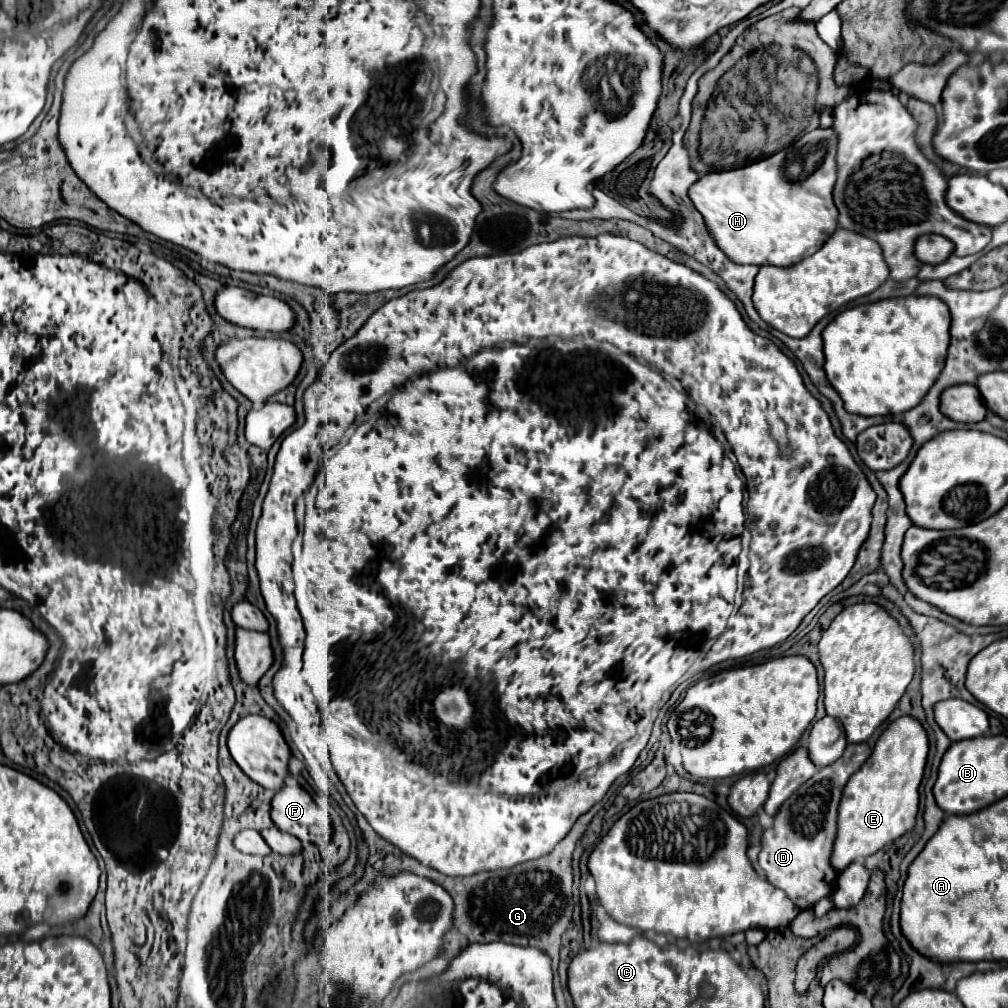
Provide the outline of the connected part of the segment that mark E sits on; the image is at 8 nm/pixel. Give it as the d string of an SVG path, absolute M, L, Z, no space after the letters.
M899 716L879 736L871 756L851 776L839 804L839 830L833 848L835 870L867 858L915 826L919 812L919 784L929 754L929 736L915 716Z

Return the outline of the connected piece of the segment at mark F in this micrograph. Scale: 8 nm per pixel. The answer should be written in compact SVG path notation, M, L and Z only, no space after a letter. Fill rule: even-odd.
M283 786L273 800L271 818L281 832L293 834L311 844L329 844L333 824L325 810L301 786Z

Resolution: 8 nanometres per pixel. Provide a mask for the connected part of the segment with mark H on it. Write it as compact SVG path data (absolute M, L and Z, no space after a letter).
M817 128L797 140L789 152L783 148L749 166L705 174L691 186L689 198L703 214L719 248L731 260L737 260L737 264L791 266L815 254L835 228L835 156L835 130Z

